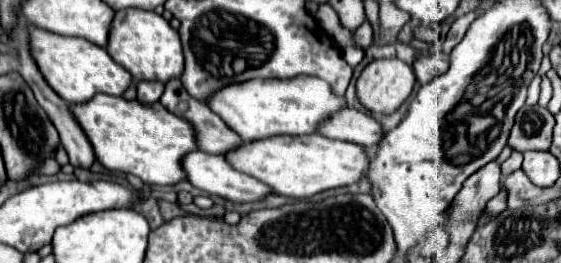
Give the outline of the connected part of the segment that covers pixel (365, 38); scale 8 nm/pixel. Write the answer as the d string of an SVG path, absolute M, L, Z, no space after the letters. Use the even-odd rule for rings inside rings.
M365 21L359 29L355 29L355 37L353 39L357 41L357 45L361 49L367 49L371 45L371 35L373 35L373 27L371 27L369 21Z

